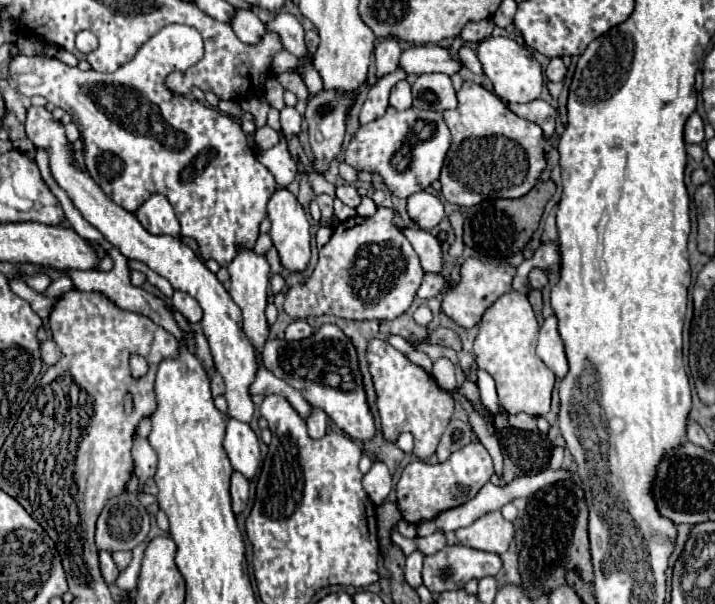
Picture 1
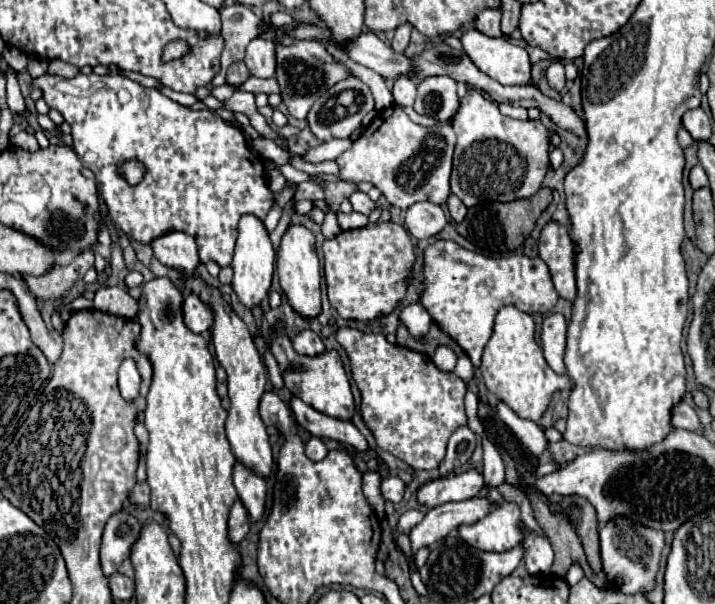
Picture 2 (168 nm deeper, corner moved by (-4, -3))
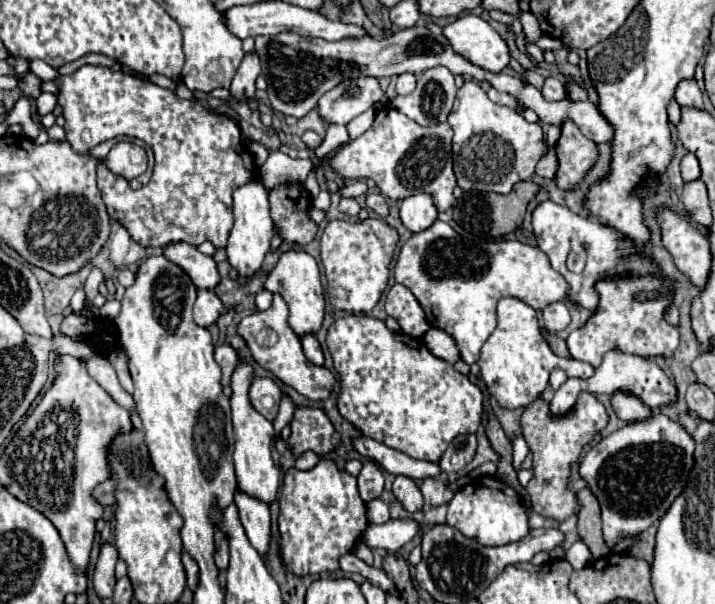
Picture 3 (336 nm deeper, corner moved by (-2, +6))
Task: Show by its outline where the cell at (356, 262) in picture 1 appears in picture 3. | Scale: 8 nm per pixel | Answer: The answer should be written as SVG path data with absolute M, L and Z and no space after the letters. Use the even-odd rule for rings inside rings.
M367 218L361 222L333 220L321 236L321 262L327 274L329 302L337 310L369 312L379 302L389 280L389 262L397 248L399 234L383 220Z

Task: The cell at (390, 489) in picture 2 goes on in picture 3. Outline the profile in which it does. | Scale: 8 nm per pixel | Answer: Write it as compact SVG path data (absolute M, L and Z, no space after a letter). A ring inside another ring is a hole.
M397 476L393 482L393 494L401 504L405 504L405 510L411 514L423 508L423 494L411 478Z

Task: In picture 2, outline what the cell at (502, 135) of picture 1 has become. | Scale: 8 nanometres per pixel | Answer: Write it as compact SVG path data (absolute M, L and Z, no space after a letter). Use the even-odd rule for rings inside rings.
M469 89L461 99L459 113L451 119L457 135L451 193L457 195L465 207L473 207L479 199L489 201L517 201L535 195L549 171L549 141L547 129L541 121L517 121L501 115L497 103L481 95L479 89Z

